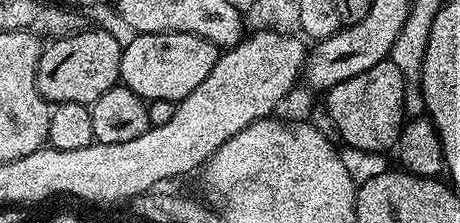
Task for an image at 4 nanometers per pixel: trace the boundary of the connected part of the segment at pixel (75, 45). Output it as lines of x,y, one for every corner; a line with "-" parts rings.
95,28
49,41
41,49
36,65
38,92
49,104
73,102
91,107
92,102
102,96
102,92
110,92
110,88
120,82
121,49
122,42
110,31

